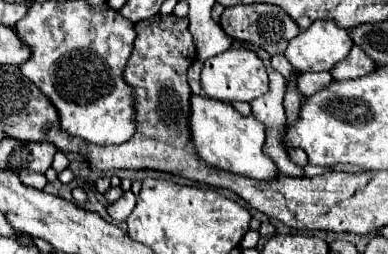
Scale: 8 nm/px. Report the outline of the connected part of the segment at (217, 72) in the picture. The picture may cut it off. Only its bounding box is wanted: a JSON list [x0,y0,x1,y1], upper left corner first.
[201,48,269,102]

